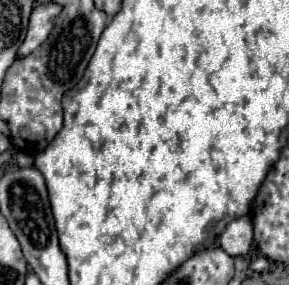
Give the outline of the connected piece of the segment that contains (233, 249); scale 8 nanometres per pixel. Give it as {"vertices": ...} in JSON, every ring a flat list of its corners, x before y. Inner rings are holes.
{"vertices":[[239,217,239,219,233,219,225,231,219,235,219,243,221,243,221,249,231,255,231,257,237,257,237,255,245,255,253,243,253,227,251,227,251,217]]}

